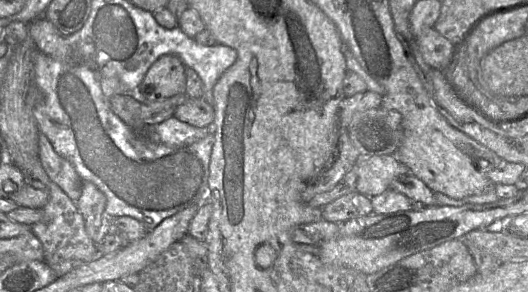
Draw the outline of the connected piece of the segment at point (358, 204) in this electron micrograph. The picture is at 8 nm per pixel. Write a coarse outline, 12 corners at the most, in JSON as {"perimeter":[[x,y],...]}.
{"perimeter":[[351,192],[323,206],[322,220],[370,215],[369,197]]}

